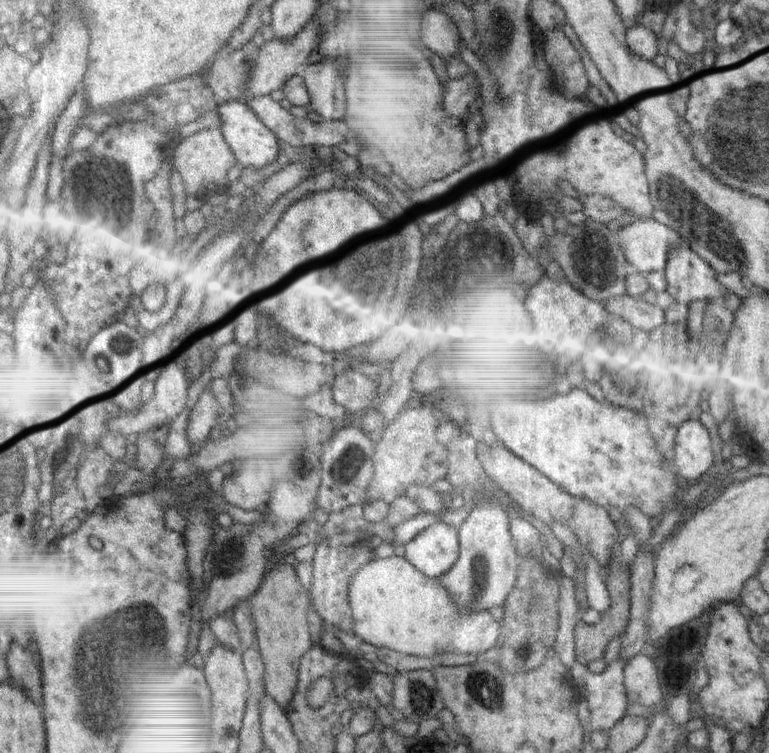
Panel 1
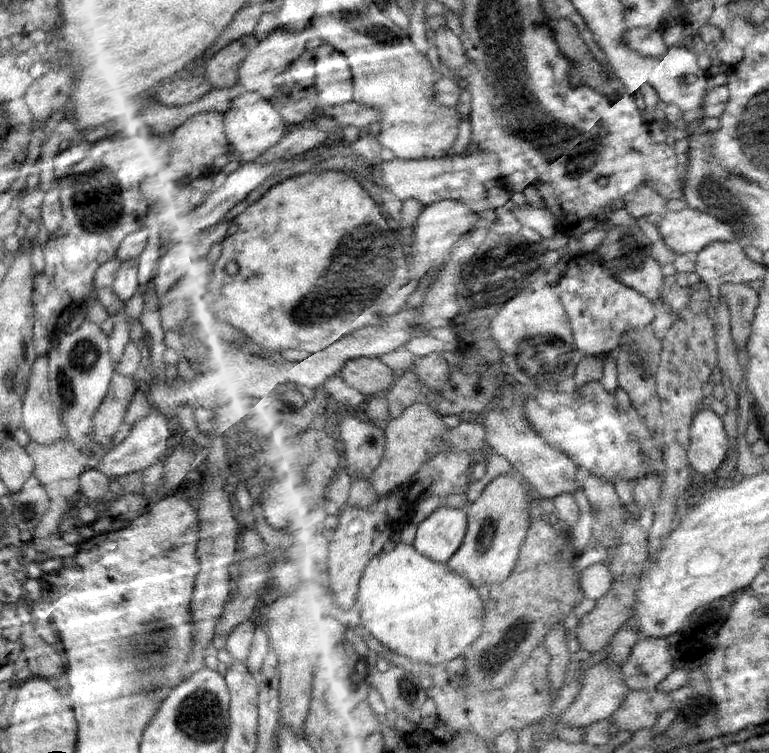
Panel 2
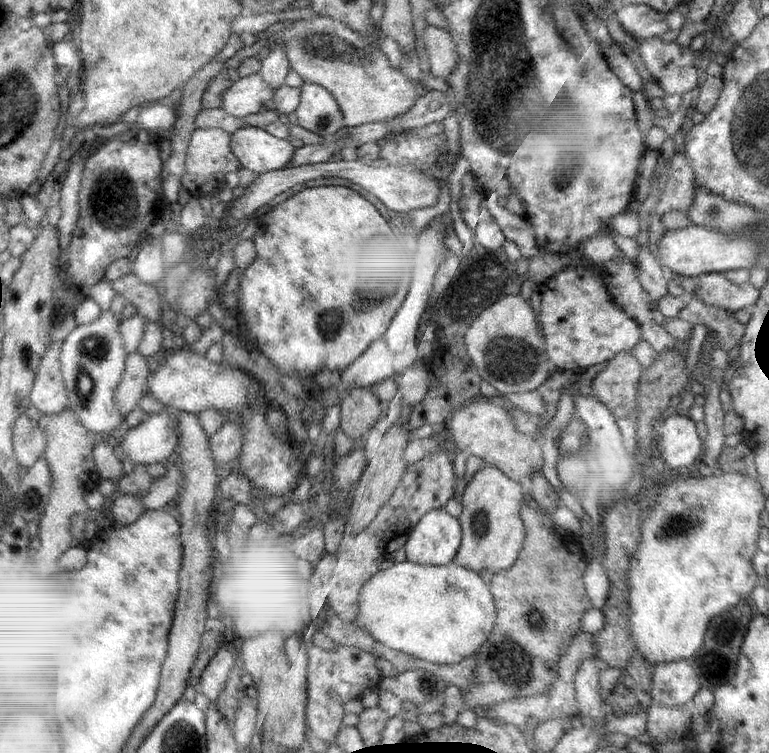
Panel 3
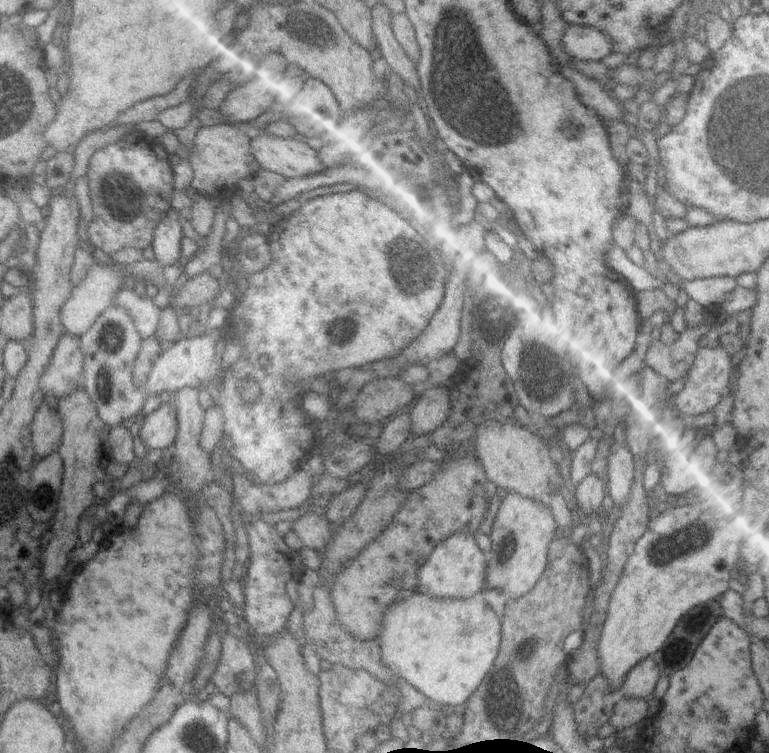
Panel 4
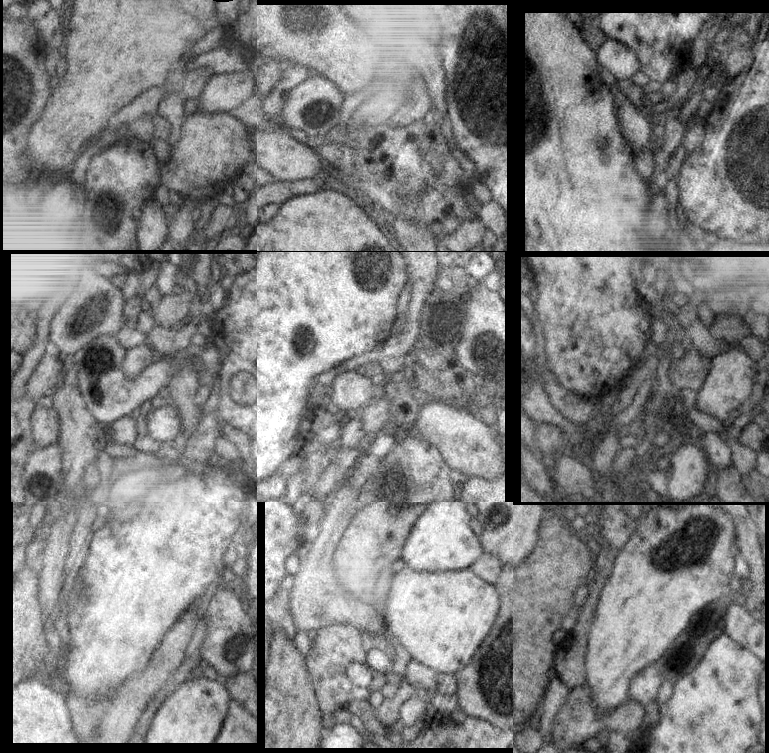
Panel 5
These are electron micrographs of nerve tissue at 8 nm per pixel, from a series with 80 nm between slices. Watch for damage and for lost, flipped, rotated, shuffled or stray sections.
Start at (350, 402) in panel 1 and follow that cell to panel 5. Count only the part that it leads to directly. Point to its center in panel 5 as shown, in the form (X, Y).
(350, 391)

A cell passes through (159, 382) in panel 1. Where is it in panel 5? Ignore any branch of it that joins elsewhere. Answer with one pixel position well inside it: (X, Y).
(163, 425)

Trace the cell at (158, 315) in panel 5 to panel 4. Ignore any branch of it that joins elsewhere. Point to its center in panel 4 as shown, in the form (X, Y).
(203, 290)

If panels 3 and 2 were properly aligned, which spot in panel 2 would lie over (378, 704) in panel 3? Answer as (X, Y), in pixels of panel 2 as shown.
(368, 701)

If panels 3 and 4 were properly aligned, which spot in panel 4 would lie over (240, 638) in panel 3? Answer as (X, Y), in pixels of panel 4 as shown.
(256, 630)

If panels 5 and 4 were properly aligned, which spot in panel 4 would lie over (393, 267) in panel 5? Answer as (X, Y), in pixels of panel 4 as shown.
(433, 266)

